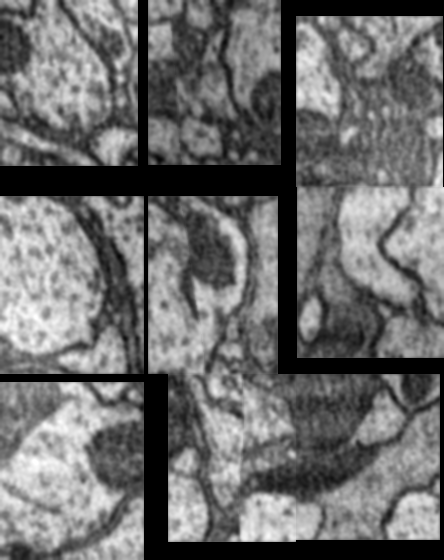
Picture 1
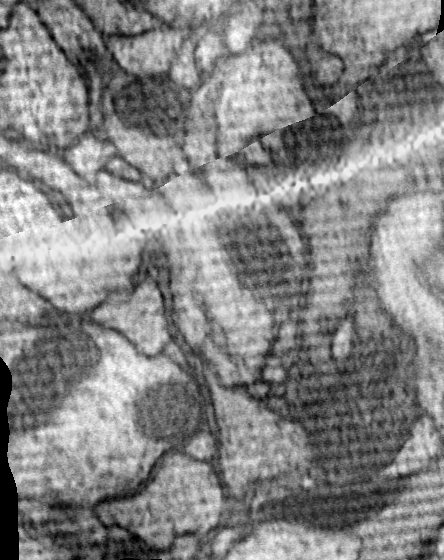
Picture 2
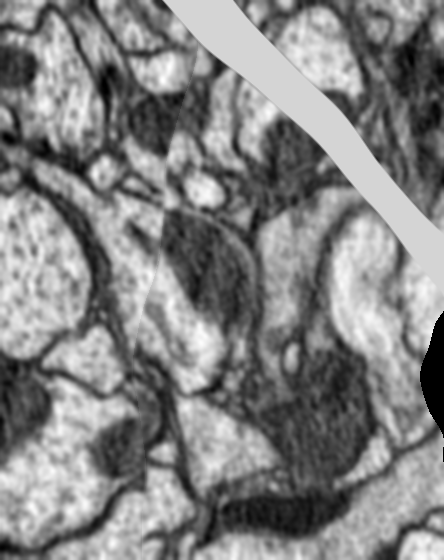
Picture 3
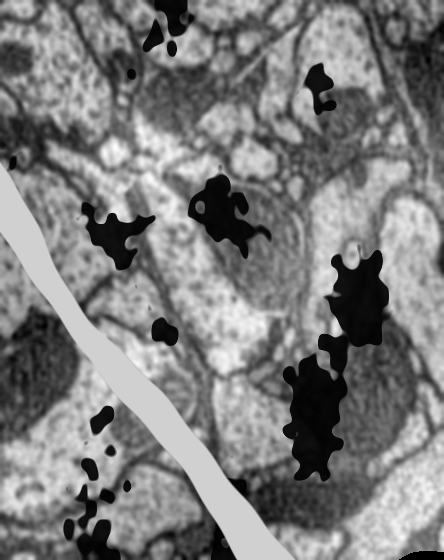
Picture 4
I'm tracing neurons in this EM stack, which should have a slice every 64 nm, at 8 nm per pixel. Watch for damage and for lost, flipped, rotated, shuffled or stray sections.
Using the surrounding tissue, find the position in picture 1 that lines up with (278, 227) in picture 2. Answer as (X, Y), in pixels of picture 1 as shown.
(225, 229)

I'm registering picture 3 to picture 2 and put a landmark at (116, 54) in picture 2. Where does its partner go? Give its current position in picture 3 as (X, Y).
(132, 71)

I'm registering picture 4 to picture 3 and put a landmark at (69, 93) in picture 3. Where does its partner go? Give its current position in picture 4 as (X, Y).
(72, 79)

